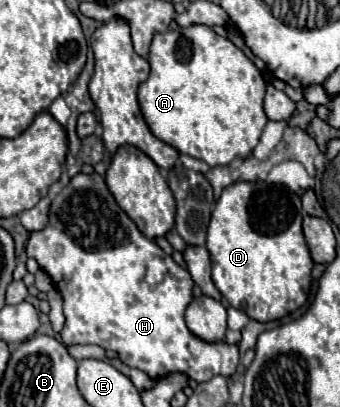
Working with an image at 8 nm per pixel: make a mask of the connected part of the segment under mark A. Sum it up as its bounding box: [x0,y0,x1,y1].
[137,26,267,166]

